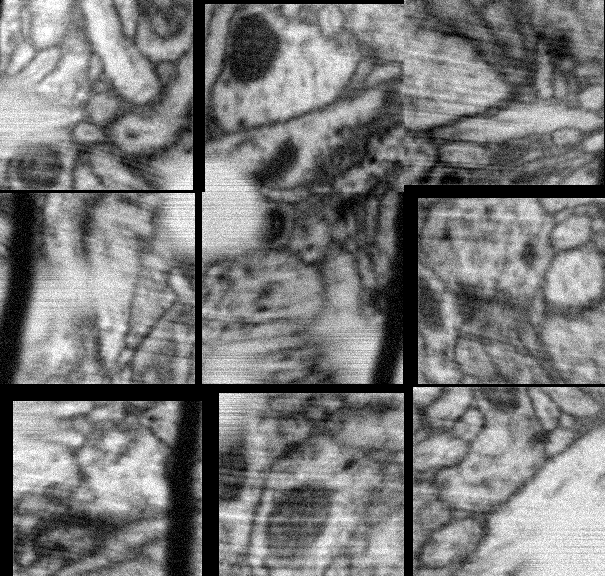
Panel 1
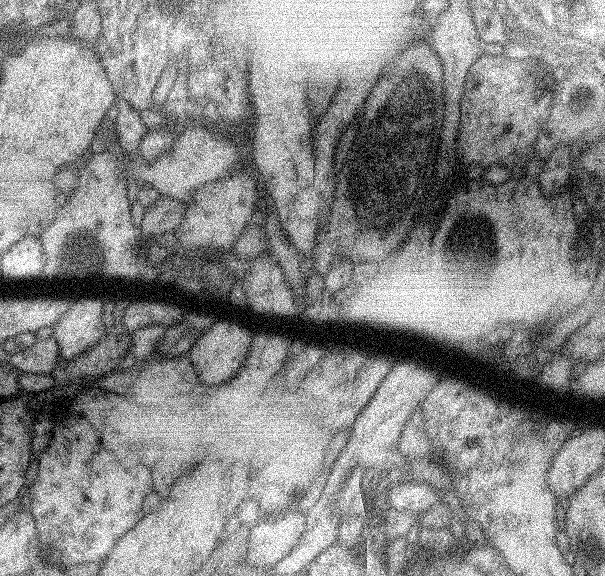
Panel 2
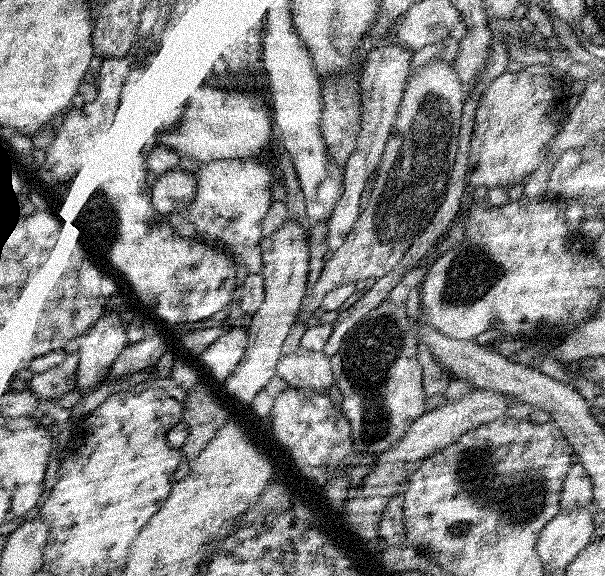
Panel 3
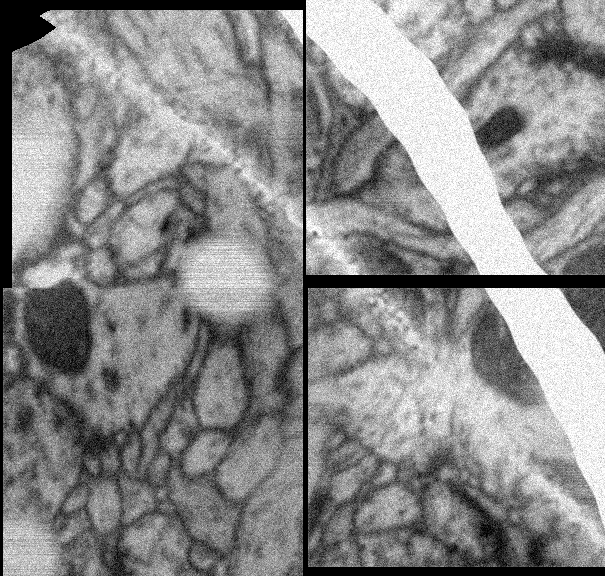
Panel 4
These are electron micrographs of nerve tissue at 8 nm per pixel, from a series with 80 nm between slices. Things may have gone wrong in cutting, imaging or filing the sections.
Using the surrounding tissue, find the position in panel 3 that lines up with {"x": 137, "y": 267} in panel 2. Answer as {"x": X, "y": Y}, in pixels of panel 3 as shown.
{"x": 152, "y": 240}

